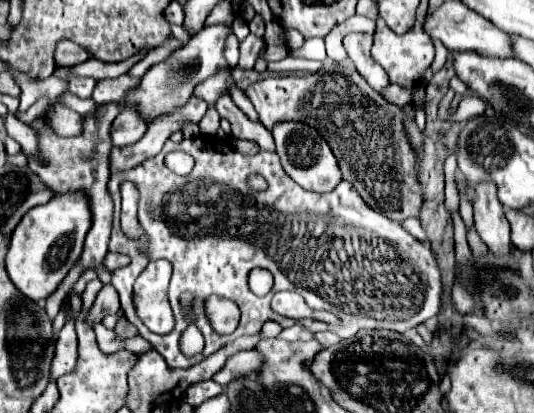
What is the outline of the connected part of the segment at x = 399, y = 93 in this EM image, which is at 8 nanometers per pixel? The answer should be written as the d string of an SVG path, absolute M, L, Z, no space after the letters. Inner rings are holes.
M389 84L381 95L390 103L404 106L406 104L411 104L414 90L415 87L406 89L399 87L397 84Z

